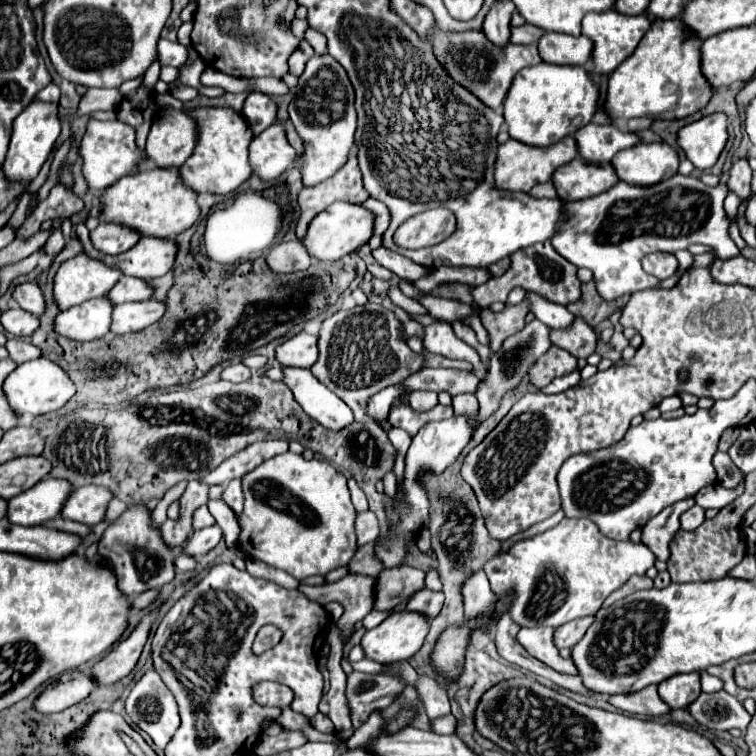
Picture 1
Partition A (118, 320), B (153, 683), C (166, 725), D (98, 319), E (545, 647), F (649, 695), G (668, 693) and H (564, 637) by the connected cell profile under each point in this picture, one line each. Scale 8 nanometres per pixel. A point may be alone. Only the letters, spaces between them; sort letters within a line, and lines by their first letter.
A
B C
D
E
F
G
H

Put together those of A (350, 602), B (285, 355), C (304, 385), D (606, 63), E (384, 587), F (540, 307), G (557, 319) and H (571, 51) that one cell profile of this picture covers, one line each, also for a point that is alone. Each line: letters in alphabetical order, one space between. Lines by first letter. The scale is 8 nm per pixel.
A
B
C
D
E
F G
H

